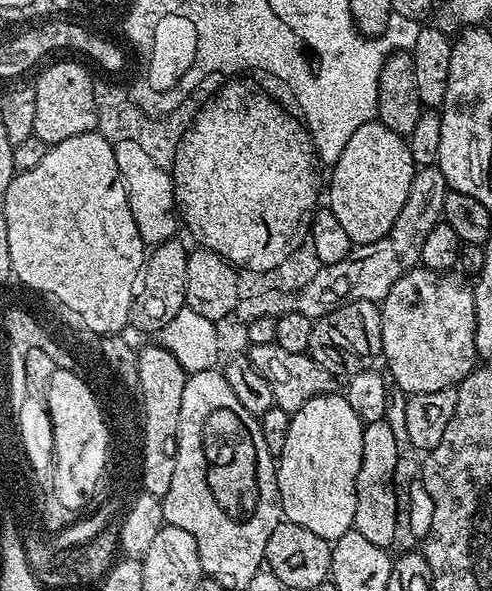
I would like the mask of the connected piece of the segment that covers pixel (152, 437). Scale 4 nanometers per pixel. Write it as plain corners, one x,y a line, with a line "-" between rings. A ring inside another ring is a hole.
161,345
146,346
137,351
138,392
142,402
142,440
146,444
146,461
140,470
141,489
147,494
162,498
172,485
172,475
176,473
176,452
178,451
178,421
180,420
180,400
184,397
184,384
188,373
176,355

